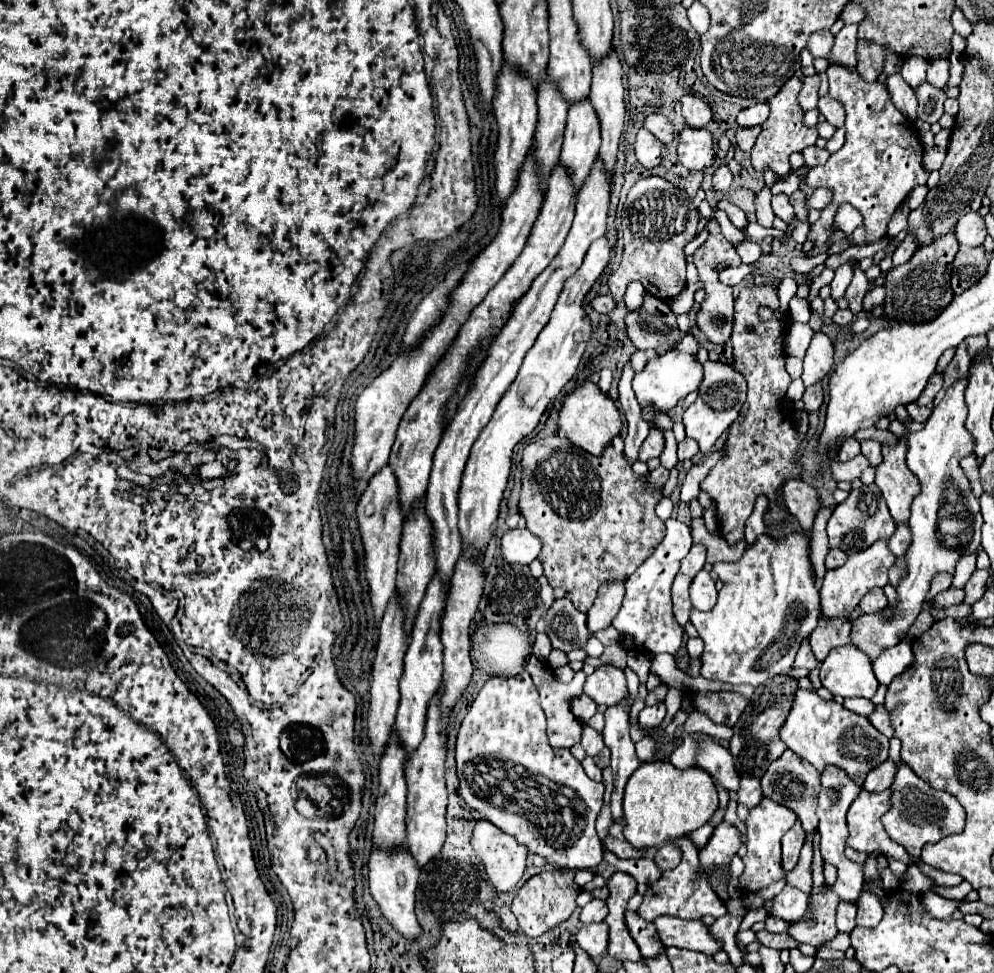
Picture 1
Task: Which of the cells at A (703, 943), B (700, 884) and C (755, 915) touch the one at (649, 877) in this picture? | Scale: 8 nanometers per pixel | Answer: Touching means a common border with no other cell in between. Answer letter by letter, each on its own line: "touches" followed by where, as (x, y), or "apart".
A: apart
B: touches (656, 880)
C: apart

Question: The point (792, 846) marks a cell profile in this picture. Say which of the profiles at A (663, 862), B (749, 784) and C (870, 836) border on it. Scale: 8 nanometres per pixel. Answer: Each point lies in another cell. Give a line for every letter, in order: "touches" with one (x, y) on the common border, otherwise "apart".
A: apart
B: apart
C: apart

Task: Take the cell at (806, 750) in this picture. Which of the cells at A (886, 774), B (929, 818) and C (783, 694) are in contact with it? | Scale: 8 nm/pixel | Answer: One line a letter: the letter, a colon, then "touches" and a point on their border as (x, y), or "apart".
A: touches (871, 769)
B: touches (888, 749)
C: touches (785, 719)

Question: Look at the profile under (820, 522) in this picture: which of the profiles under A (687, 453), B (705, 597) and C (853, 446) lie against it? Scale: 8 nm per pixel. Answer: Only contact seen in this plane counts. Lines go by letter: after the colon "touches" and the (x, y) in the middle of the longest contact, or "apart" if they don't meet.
A: apart
B: apart
C: apart

